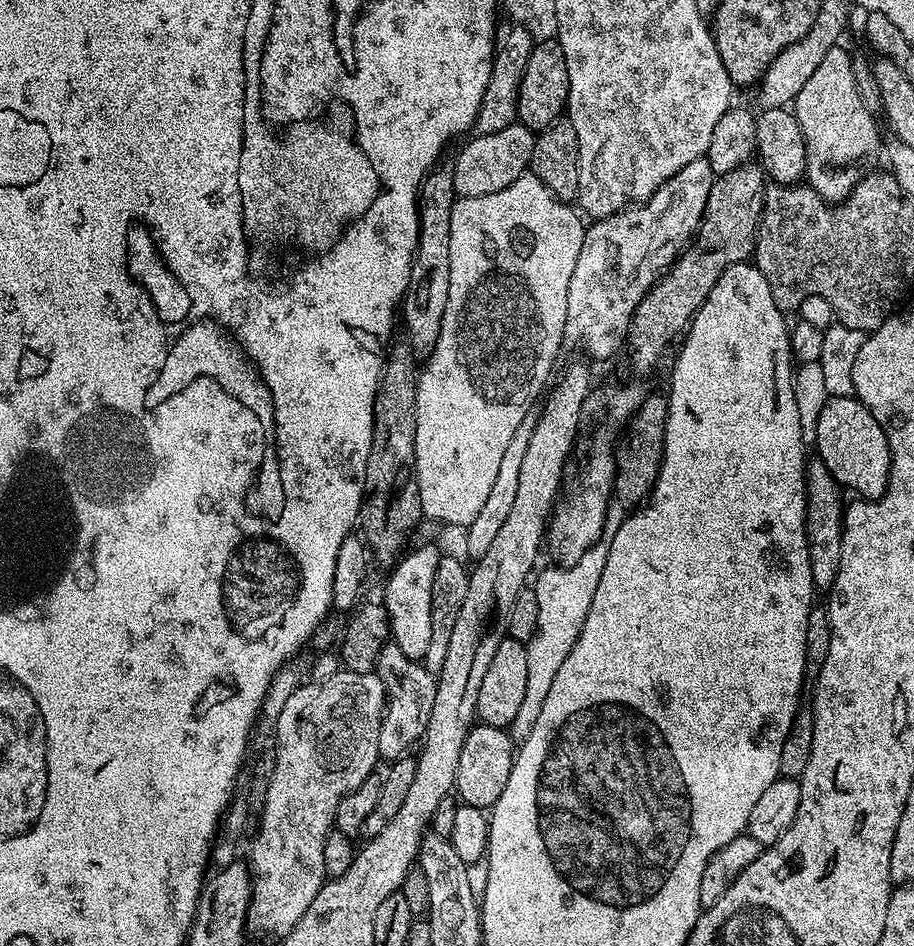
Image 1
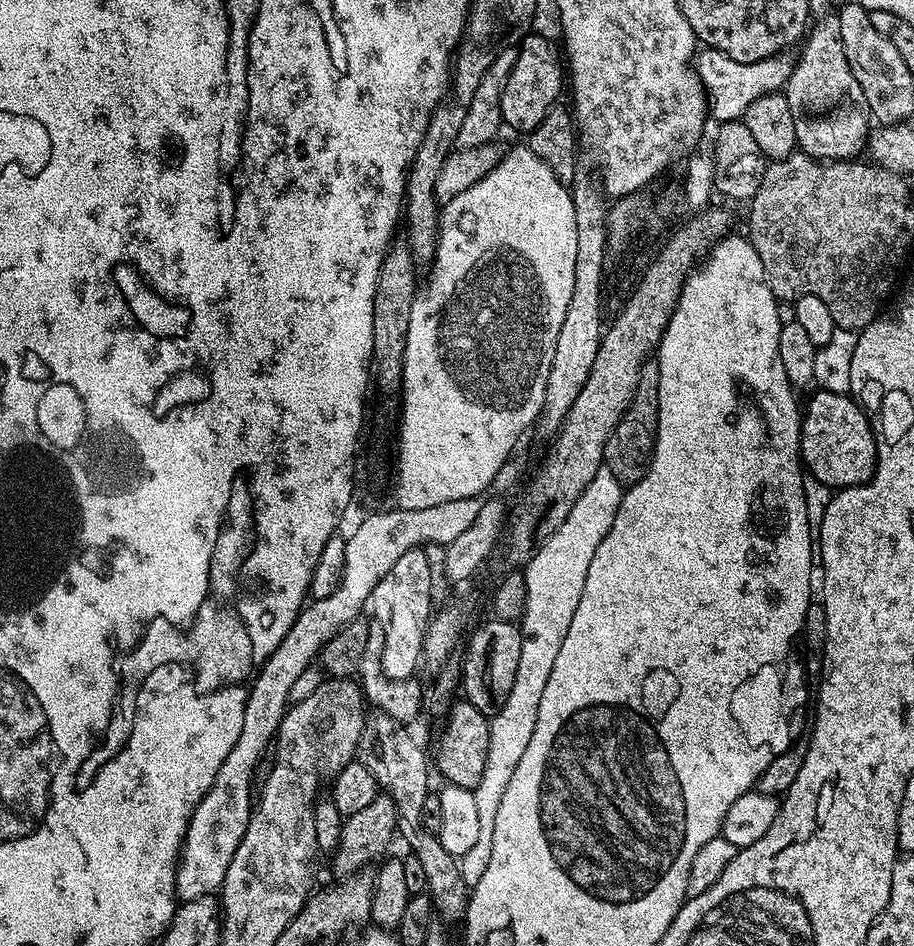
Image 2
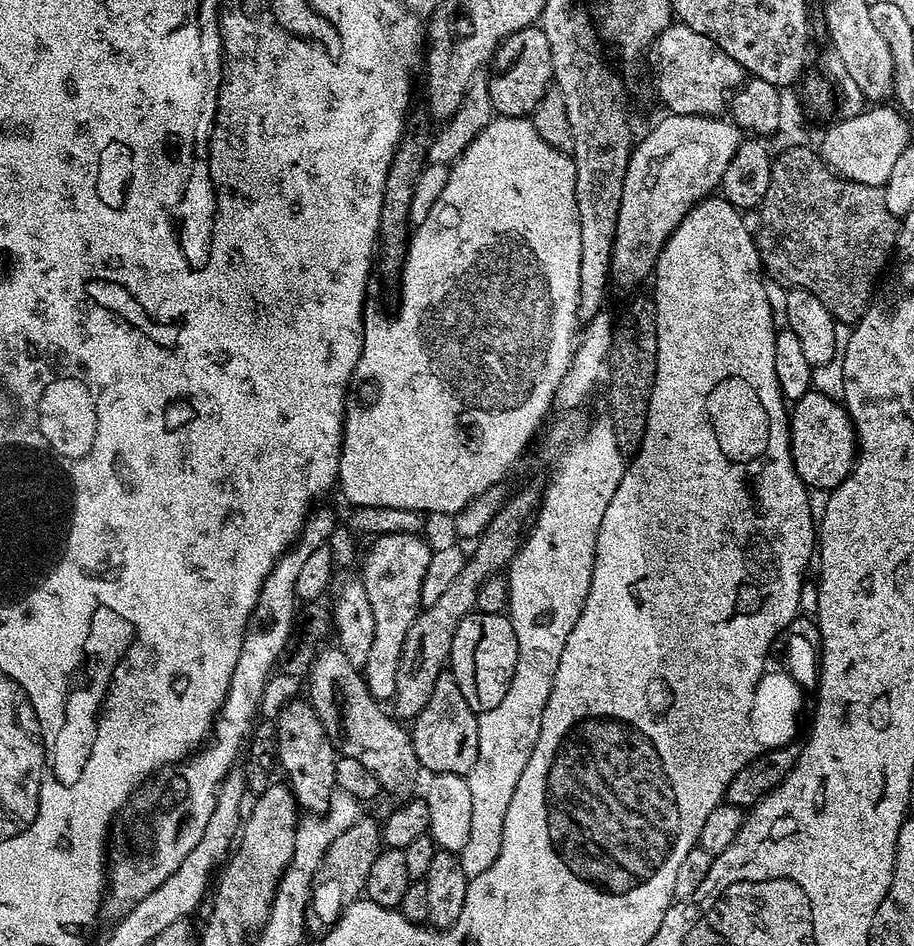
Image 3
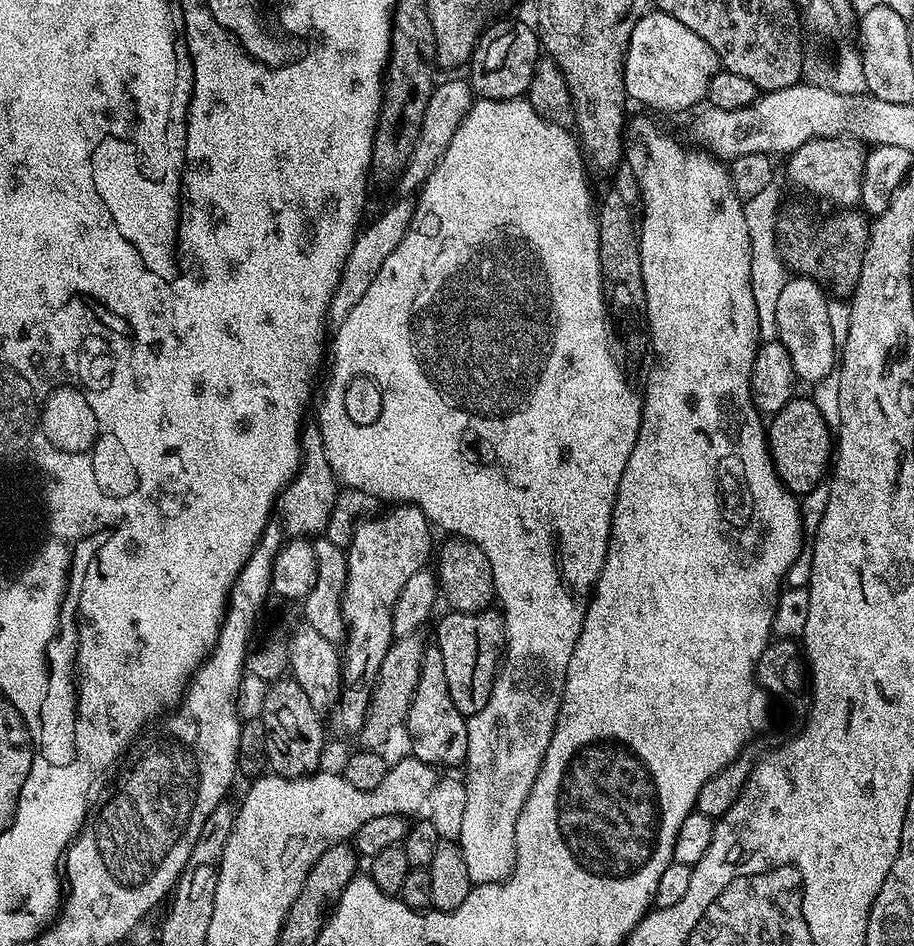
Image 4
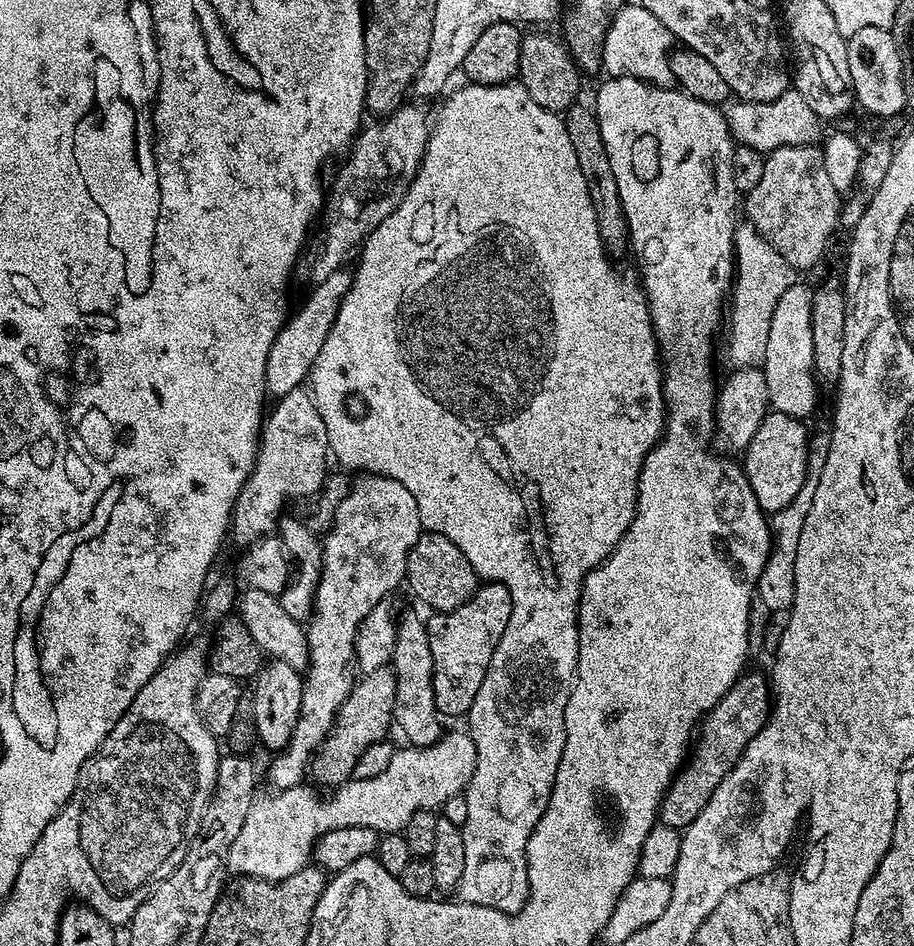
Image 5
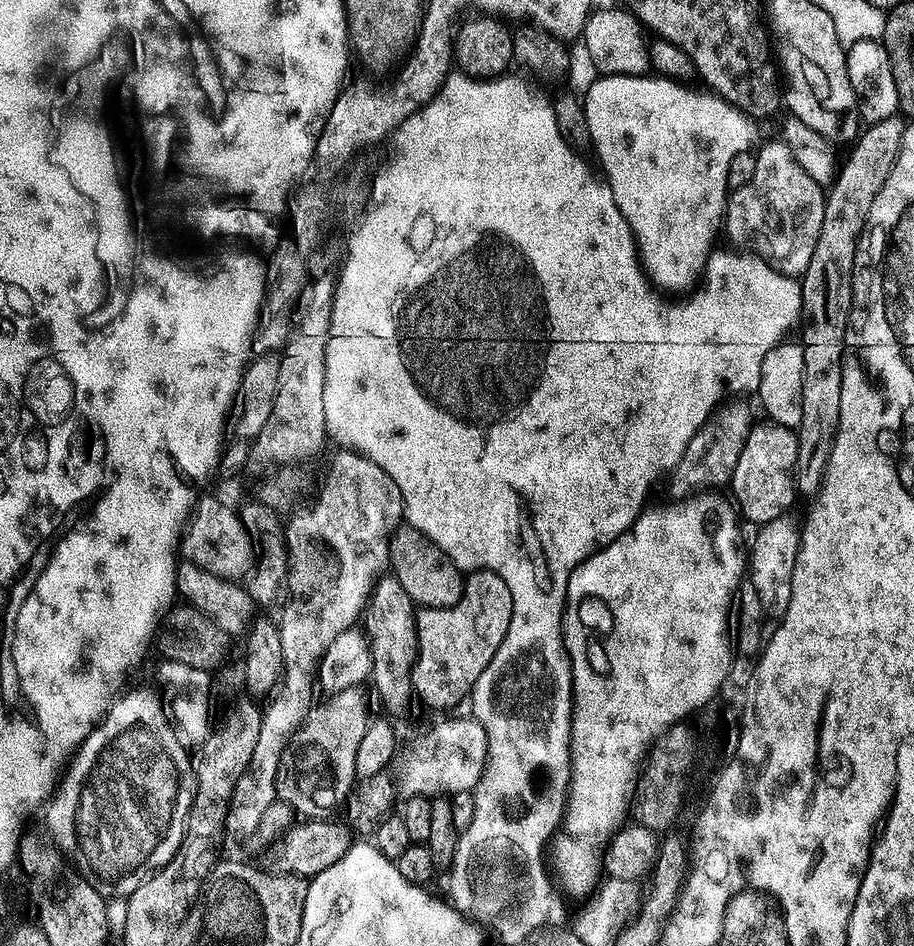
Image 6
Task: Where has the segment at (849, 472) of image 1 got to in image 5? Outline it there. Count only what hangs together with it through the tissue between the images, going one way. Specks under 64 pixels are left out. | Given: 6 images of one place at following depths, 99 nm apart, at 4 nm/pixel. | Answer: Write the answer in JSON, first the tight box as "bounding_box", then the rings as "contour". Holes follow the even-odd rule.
{"bounding_box":[742,410,810,514],"contour":[[[769,410],[762,418],[758,430],[754,430],[754,438],[750,438],[748,447],[743,449],[742,467],[748,475],[748,481],[754,490],[754,496],[758,498],[760,508],[766,514],[773,514],[790,506],[798,490],[802,490],[807,476],[810,441],[810,432],[807,432],[804,426],[804,420]]]}

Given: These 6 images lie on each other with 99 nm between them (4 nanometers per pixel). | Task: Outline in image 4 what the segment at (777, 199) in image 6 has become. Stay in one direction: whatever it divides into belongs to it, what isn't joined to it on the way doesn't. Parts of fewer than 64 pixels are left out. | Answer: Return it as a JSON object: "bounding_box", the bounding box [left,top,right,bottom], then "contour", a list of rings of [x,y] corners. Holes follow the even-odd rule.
{"bounding_box":[787,138,866,206],"contour":[[[818,138],[808,140],[802,146],[798,146],[796,152],[787,157],[788,176],[804,192],[809,192],[812,196],[821,196],[824,200],[833,200],[836,206],[852,206],[860,198],[860,178],[864,171],[864,157],[866,155],[865,145],[858,140],[851,138]]]}

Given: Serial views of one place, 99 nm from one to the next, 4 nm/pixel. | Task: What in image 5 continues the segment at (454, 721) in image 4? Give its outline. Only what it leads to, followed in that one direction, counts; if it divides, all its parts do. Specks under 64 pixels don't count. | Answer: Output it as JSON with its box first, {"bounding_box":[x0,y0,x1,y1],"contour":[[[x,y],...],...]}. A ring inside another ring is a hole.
{"bounding_box":[390,612,442,748],"contour":[[[408,612],[399,617],[396,626],[396,641],[390,667],[396,674],[396,701],[394,702],[395,727],[405,736],[407,743],[414,748],[425,748],[440,741],[442,717],[436,710],[432,675],[434,674],[434,658],[430,654],[430,638],[428,625],[419,620],[414,613]]]}

